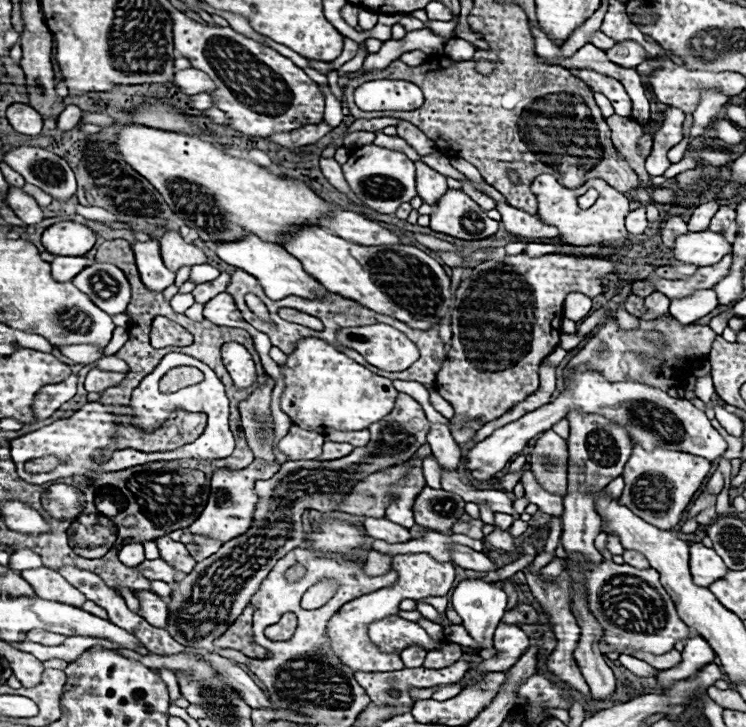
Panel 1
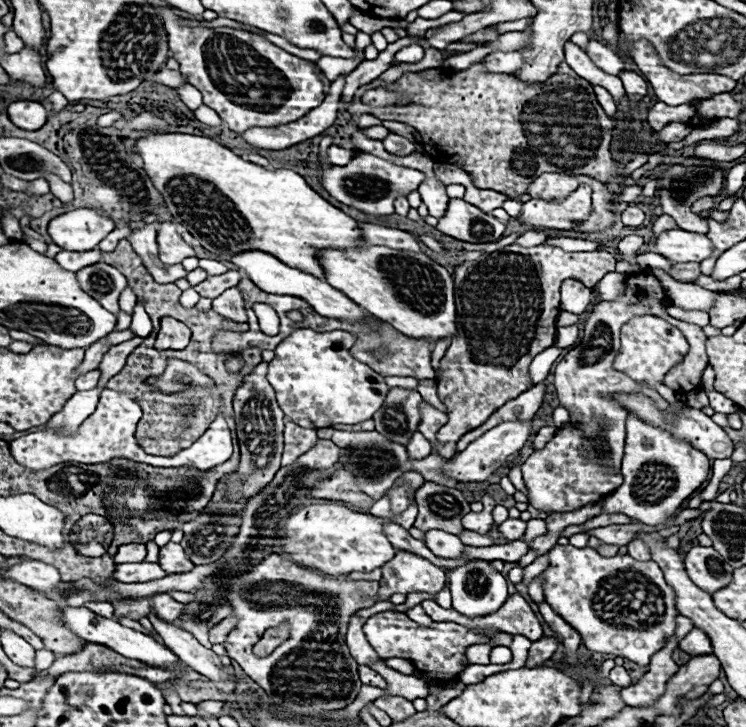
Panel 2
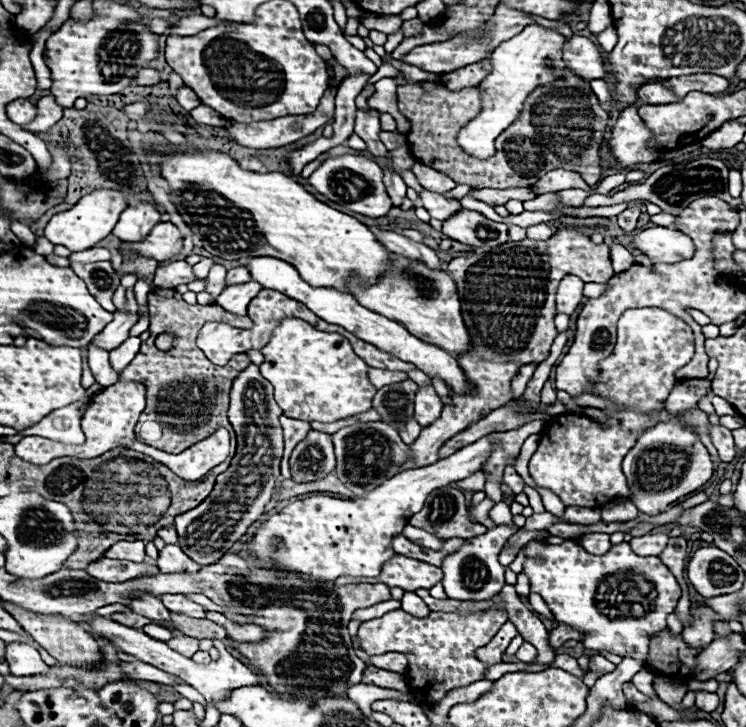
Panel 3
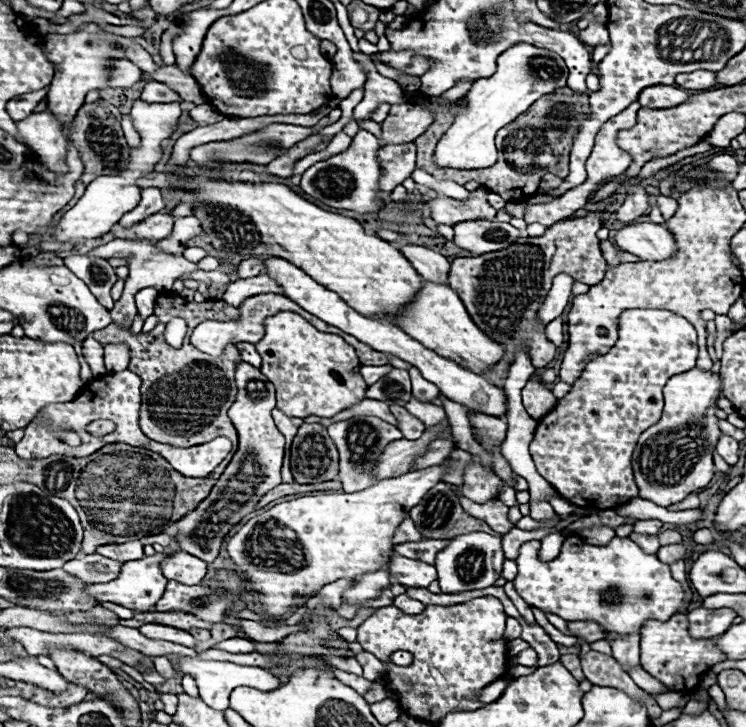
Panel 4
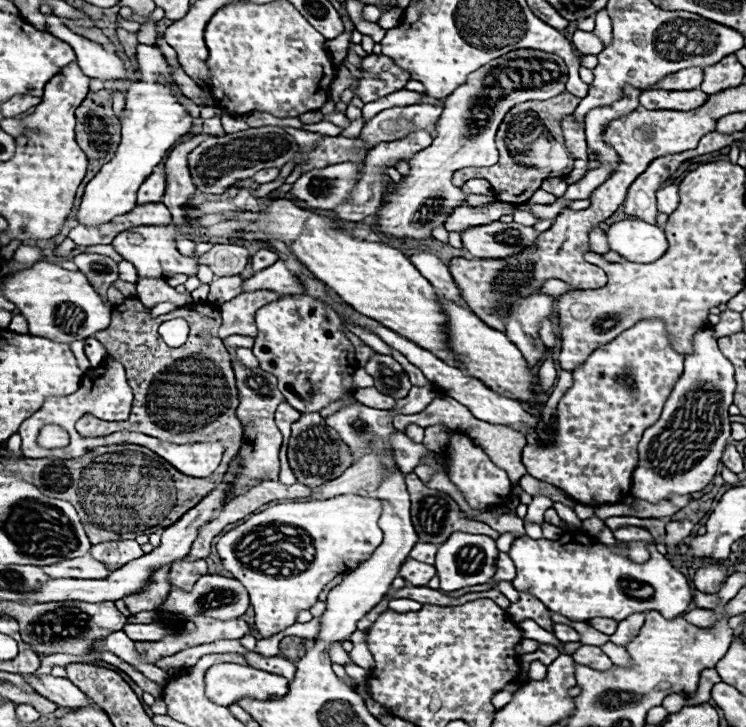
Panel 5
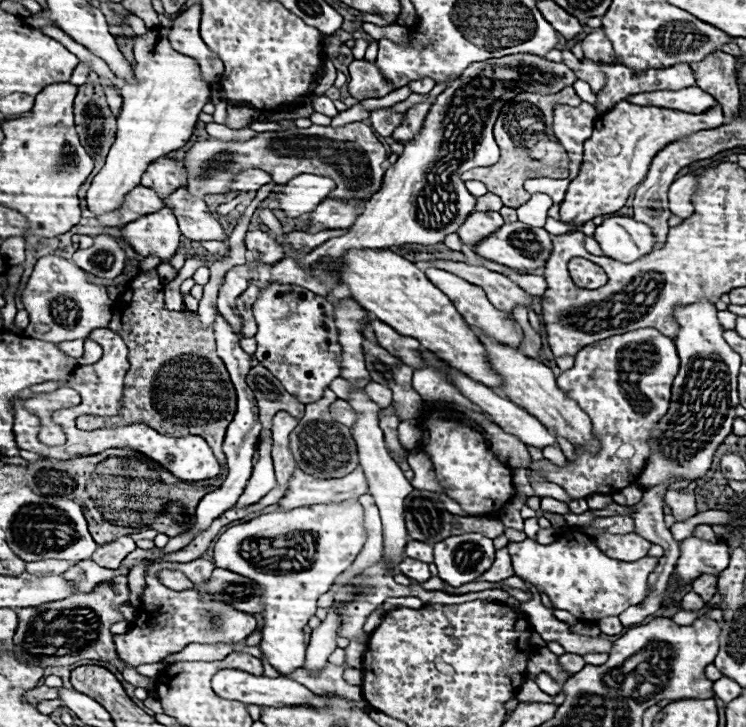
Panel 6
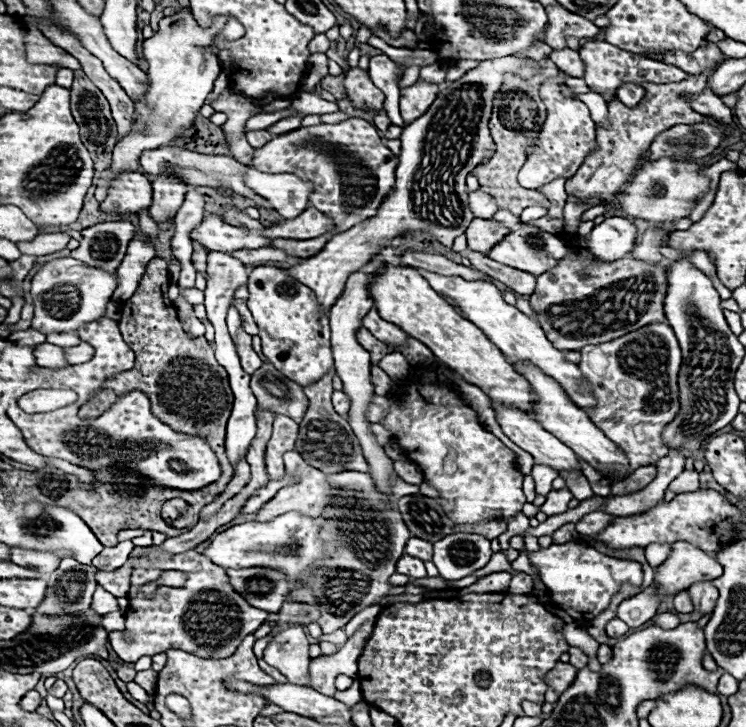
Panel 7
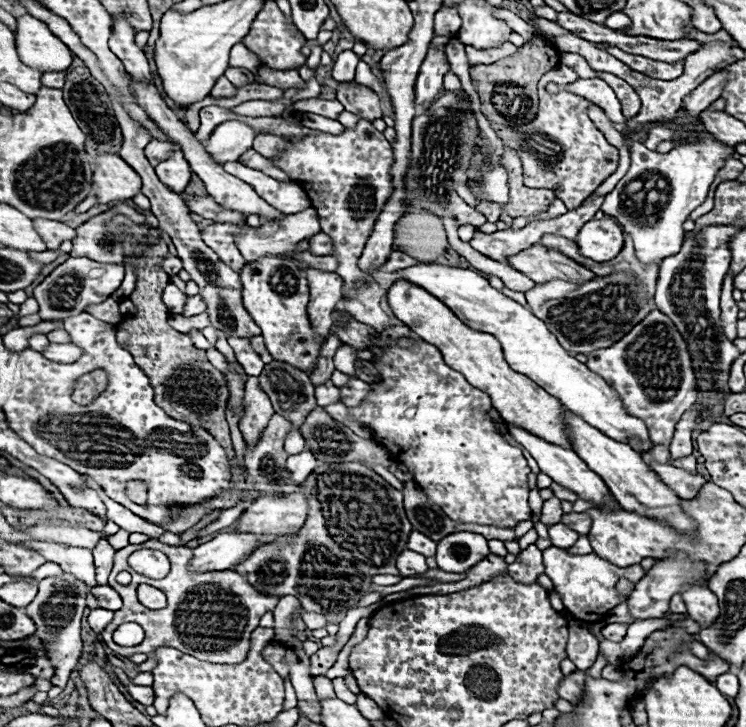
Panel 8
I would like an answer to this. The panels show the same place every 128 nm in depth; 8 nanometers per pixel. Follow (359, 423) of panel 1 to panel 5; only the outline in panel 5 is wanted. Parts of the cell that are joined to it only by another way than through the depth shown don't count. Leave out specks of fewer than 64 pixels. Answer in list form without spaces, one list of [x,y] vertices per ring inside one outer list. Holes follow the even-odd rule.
[[[284,294],[278,300],[262,306],[256,312],[258,336],[254,344],[254,356],[260,360],[260,368],[278,378],[278,388],[284,394],[286,402],[298,412],[318,412],[334,400],[340,400],[344,392],[352,388],[354,374],[354,346],[344,334],[342,318],[320,298],[306,294]],[[296,358],[304,358],[304,368],[296,368]]]

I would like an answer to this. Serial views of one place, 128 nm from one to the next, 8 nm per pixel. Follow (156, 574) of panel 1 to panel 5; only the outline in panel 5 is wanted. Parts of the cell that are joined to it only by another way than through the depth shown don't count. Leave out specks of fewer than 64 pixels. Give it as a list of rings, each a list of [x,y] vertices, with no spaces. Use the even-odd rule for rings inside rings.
[[[90,554],[82,558],[64,560],[60,564],[50,564],[42,568],[50,578],[52,576],[76,576],[76,578],[106,578],[110,572],[98,560],[92,560]]]

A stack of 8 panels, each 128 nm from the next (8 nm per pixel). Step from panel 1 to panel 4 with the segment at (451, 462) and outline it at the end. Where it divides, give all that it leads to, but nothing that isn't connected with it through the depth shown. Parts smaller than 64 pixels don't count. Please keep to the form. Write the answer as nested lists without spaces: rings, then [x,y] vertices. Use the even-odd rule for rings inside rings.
[[[410,366],[410,378],[412,378],[412,394],[416,396],[416,398],[420,398],[420,400],[428,400],[428,402],[432,402],[434,398],[438,398],[440,396],[440,392],[438,392],[438,388],[434,386],[434,384],[430,384],[428,380],[424,380],[422,376],[420,376],[420,372],[418,372],[418,368],[414,368],[414,366]]]

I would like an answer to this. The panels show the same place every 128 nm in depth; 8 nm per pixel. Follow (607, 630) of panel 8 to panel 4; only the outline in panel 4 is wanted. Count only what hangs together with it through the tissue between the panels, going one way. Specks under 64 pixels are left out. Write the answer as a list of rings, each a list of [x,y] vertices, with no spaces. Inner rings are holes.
[[[568,622],[568,630],[574,636],[580,636],[584,642],[596,642],[606,638],[606,628],[602,628],[596,622]]]

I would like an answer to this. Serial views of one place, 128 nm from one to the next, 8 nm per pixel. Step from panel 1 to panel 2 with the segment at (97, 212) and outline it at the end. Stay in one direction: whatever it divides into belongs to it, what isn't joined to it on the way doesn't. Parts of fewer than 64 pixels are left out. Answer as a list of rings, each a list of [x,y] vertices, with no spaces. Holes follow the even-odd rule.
[[[48,174],[46,180],[50,182],[50,192],[52,192],[58,200],[62,200],[62,202],[70,202],[70,200],[72,200],[72,188],[70,188],[70,184],[62,182],[56,174]]]

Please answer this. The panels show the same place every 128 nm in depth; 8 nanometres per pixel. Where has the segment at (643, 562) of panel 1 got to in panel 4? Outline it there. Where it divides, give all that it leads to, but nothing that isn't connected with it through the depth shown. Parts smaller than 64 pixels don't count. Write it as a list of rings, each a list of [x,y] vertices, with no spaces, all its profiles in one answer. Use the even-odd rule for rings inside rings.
[[[632,532],[630,536],[628,536],[632,542],[636,542],[636,544],[640,544],[640,548],[644,548],[646,552],[658,552],[658,548],[660,548],[660,542],[658,542],[658,538],[656,536],[650,536],[650,534],[638,534],[638,532]]]

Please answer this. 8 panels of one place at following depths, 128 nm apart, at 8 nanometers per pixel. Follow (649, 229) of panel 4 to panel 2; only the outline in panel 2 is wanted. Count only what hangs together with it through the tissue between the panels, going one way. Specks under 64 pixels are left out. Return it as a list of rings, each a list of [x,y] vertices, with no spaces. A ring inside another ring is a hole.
[[[664,230],[654,238],[654,252],[670,262],[702,262],[710,258],[712,244],[704,234],[686,230]]]

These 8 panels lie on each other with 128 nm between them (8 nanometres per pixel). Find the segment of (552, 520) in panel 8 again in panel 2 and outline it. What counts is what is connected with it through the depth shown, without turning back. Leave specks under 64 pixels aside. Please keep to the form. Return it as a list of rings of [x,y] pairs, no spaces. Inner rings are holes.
[[[652,314],[634,316],[632,320],[628,320],[622,326],[622,346],[620,346],[620,352],[614,360],[614,368],[624,372],[626,376],[636,380],[638,384],[654,388],[664,400],[668,400],[672,404],[678,400],[678,396],[672,388],[668,388],[664,384],[664,376],[670,368],[674,368],[676,364],[680,364],[684,360],[688,350],[690,350],[690,344],[676,326],[672,326],[666,320],[652,316]],[[566,424],[558,428],[556,436],[542,450],[534,452],[522,464],[524,482],[530,490],[528,500],[532,506],[536,506],[538,510],[550,508],[554,512],[574,512],[584,508],[586,504],[602,500],[622,484],[622,474],[618,470],[600,466],[584,456],[582,440],[582,430],[574,428],[572,424]]]

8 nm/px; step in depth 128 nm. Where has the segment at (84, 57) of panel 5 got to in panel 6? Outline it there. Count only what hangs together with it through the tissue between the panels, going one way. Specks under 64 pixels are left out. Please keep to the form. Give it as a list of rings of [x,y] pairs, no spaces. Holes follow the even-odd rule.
[[[78,64],[78,66],[74,68],[72,76],[70,76],[70,82],[72,82],[72,84],[76,84],[76,86],[84,84],[84,82],[86,82],[86,78],[88,78],[88,70],[90,70],[90,66],[88,66],[88,64]]]

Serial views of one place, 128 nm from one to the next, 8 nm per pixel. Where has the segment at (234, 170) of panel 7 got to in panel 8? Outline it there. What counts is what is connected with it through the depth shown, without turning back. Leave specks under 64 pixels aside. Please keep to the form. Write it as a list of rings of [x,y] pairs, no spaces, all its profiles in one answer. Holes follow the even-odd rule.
[[[150,140],[148,146],[144,148],[144,154],[146,154],[146,158],[150,160],[150,164],[156,166],[160,160],[166,160],[166,156],[168,156],[170,150],[172,150],[170,144],[166,144],[166,142],[158,142],[158,140]]]

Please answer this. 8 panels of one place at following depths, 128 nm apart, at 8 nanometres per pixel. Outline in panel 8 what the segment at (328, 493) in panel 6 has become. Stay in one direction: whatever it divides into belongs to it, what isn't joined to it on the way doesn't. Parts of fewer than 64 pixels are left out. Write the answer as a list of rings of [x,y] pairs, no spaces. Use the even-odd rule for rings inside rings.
[[[292,428],[292,430],[288,432],[288,436],[286,436],[284,450],[286,450],[288,454],[296,454],[296,448],[304,448],[304,438],[302,438],[302,434],[300,434],[298,428]],[[302,492],[290,496],[260,496],[250,504],[238,522],[236,532],[254,532],[260,542],[270,542],[278,534],[296,530],[306,520],[306,498]]]

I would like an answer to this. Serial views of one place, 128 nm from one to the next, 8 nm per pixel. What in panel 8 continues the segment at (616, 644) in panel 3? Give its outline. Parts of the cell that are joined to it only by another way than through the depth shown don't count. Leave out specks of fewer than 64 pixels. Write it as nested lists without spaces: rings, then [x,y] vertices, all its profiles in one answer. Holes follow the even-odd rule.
[[[550,546],[550,548],[544,550],[544,566],[546,566],[546,574],[554,582],[554,588],[560,592],[566,610],[574,618],[584,620],[584,622],[600,620],[606,612],[610,612],[612,608],[616,608],[618,604],[622,604],[626,600],[626,596],[622,596],[616,590],[616,584],[618,584],[620,578],[626,578],[626,580],[636,584],[646,574],[640,566],[616,568],[614,564],[610,564],[608,560],[604,560],[604,558],[600,558],[596,554],[572,556],[566,550],[556,548],[556,546]]]

